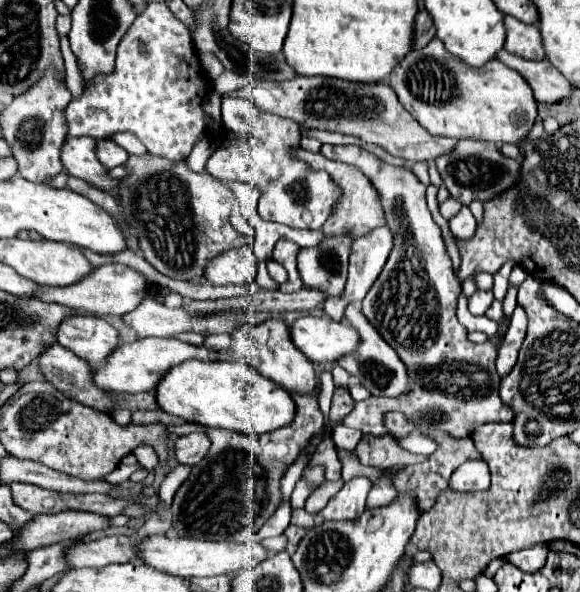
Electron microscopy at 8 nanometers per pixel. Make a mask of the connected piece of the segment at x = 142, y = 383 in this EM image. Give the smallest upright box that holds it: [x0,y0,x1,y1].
[95,338,225,394]

